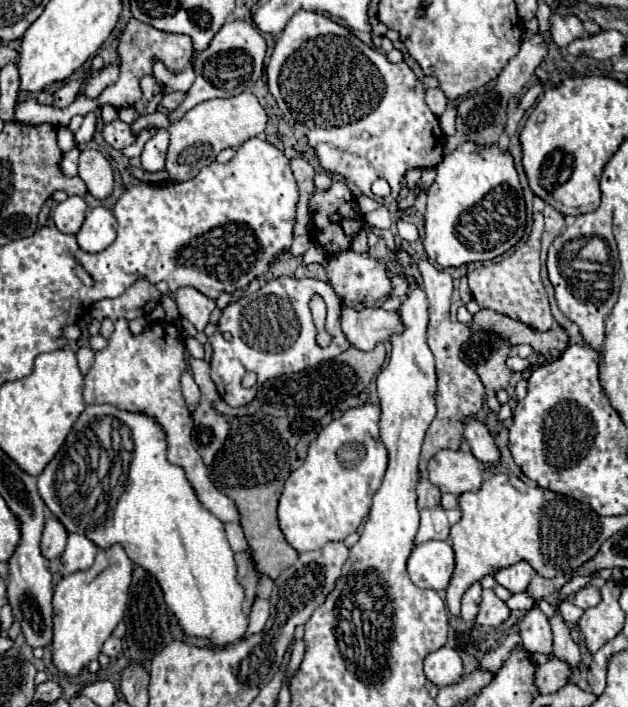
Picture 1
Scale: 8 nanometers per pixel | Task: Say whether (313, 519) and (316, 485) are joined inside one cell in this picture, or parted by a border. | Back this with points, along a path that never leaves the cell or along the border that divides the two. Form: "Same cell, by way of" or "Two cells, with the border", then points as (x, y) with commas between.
Same cell, by way of (308, 502)

